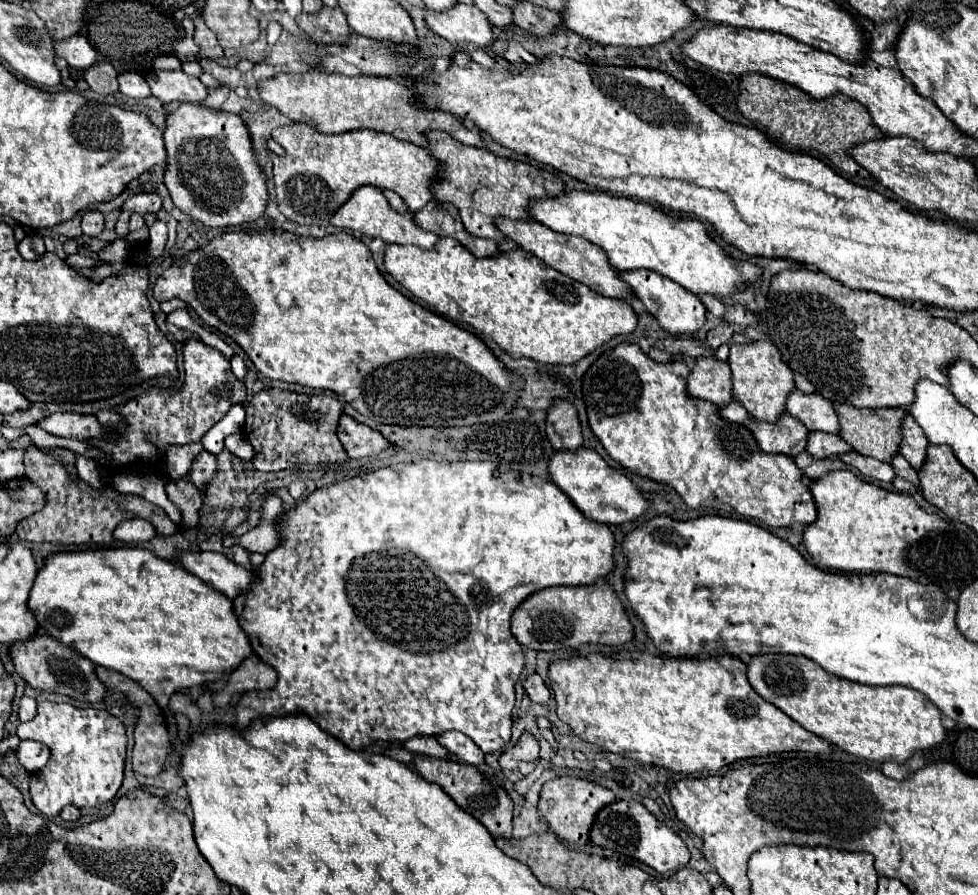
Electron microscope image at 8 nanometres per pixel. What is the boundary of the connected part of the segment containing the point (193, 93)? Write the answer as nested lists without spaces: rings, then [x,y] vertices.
[[[181,69],[151,71],[151,75],[147,75],[147,83],[151,87],[151,95],[155,95],[165,105],[173,101],[203,103],[207,97],[207,87],[197,77],[191,77]]]

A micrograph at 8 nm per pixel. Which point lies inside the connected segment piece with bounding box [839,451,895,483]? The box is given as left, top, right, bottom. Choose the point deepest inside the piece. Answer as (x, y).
(866, 466)

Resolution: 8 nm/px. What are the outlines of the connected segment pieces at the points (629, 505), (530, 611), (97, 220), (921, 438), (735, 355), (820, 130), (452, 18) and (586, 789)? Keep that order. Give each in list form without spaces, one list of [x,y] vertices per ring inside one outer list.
[[[579,447],[577,451],[555,451],[549,461],[551,481],[571,499],[571,503],[587,517],[597,523],[621,525],[637,519],[649,509],[649,501],[639,493],[631,479],[627,479],[617,469],[609,467],[603,457],[593,451]]]
[[[597,583],[587,587],[549,587],[541,593],[543,599],[529,597],[513,613],[511,631],[521,645],[535,651],[559,651],[585,643],[623,645],[633,639],[633,625],[611,585]]]
[[[99,211],[85,213],[83,221],[81,221],[83,235],[87,235],[87,237],[99,237],[101,231],[103,231],[103,223],[105,223],[105,215],[103,213],[99,213]]]
[[[909,411],[905,413],[905,419],[901,423],[901,433],[903,433],[903,439],[899,445],[899,453],[919,471],[925,461],[925,451],[927,451],[929,441]]]
[[[753,341],[753,343],[733,343],[729,347],[731,367],[731,383],[733,383],[733,397],[739,401],[755,419],[761,421],[777,421],[781,413],[785,413],[785,399],[795,387],[793,371],[783,363],[779,351],[771,341]]]
[[[761,73],[739,77],[739,111],[751,123],[763,127],[767,137],[777,145],[785,149],[789,145],[795,151],[817,151],[829,165],[859,177],[869,177],[869,173],[851,161],[847,151],[861,141],[885,137],[879,127],[873,125],[867,109],[859,105],[859,101],[851,101],[849,97],[843,97],[843,93],[837,93],[827,101],[811,101],[811,97],[799,93],[799,89],[791,89],[791,85],[783,85],[783,81],[771,81],[771,77],[763,77]]]
[[[455,3],[449,11],[433,13],[425,9],[423,15],[429,29],[451,43],[475,43],[479,47],[487,47],[493,43],[491,25],[475,5]]]
[[[561,775],[561,777],[549,779],[543,785],[541,799],[539,799],[539,813],[543,815],[543,819],[547,821],[547,825],[553,833],[557,833],[563,841],[575,843],[581,847],[587,843],[591,825],[595,821],[595,813],[599,813],[599,809],[603,809],[603,805],[609,805],[613,801],[615,801],[615,793],[611,789],[601,787],[587,779]]]

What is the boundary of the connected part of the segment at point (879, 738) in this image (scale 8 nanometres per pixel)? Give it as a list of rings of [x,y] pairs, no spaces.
[[[755,655],[747,679],[753,689],[797,721],[803,729],[861,759],[905,763],[915,751],[943,741],[941,711],[919,691],[907,687],[871,687],[829,675],[815,661],[799,655]]]

